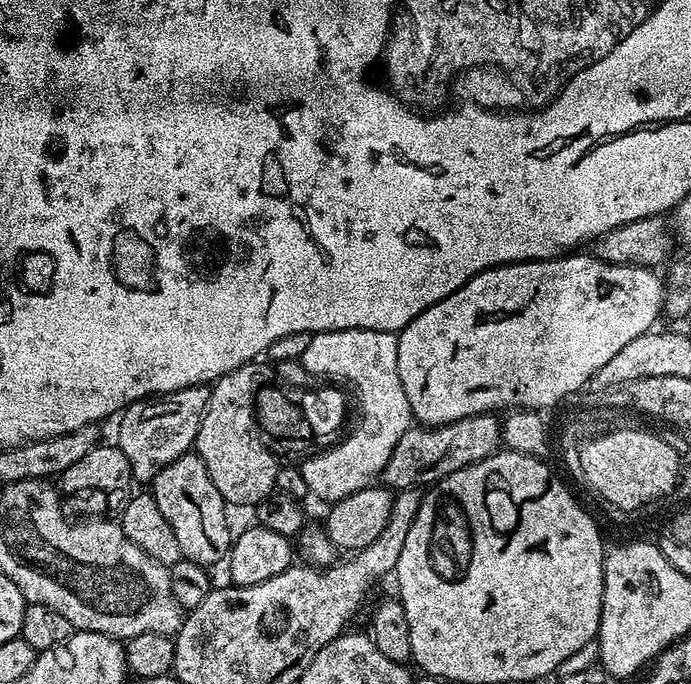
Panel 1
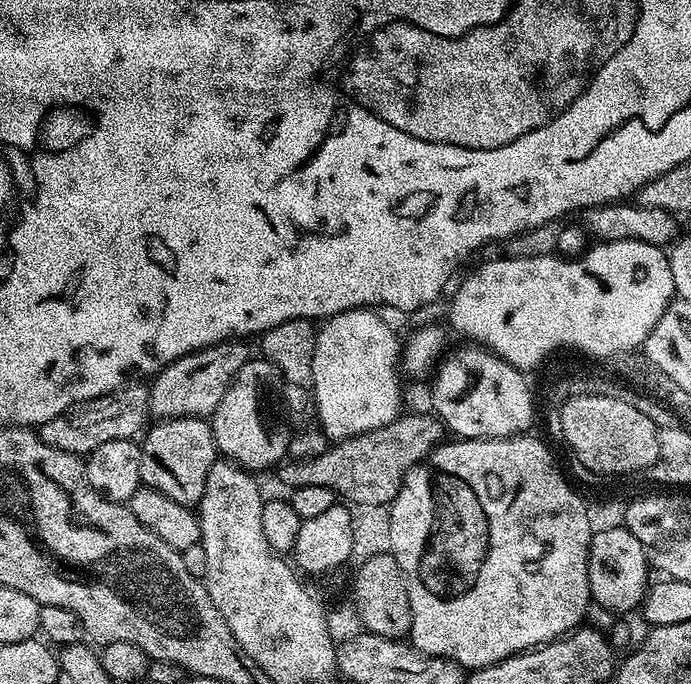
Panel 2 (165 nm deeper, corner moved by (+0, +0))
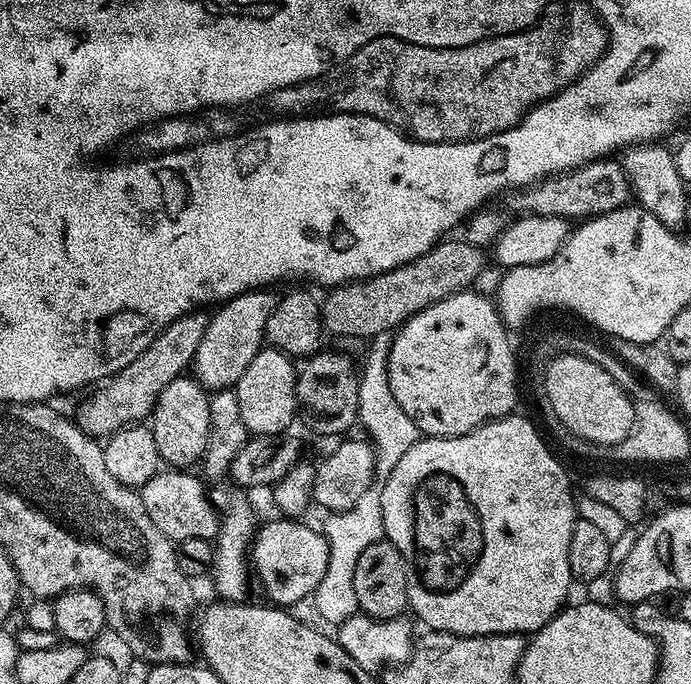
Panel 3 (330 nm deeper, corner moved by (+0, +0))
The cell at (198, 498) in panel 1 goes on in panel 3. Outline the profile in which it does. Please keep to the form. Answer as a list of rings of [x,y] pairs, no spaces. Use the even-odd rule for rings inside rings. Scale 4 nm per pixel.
[[[191,375],[174,378],[162,394],[150,417],[150,427],[154,442],[158,442],[158,454],[165,465],[176,470],[188,470],[192,463],[203,457],[210,438],[210,402],[209,393]]]

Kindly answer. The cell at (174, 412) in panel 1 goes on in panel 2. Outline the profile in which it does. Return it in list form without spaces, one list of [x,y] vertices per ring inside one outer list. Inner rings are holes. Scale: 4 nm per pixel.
[[[233,338],[209,348],[186,354],[170,362],[151,377],[148,387],[148,410],[160,420],[173,420],[179,416],[211,417],[212,411],[222,402],[222,394],[234,382],[238,370],[250,359],[247,343]]]

